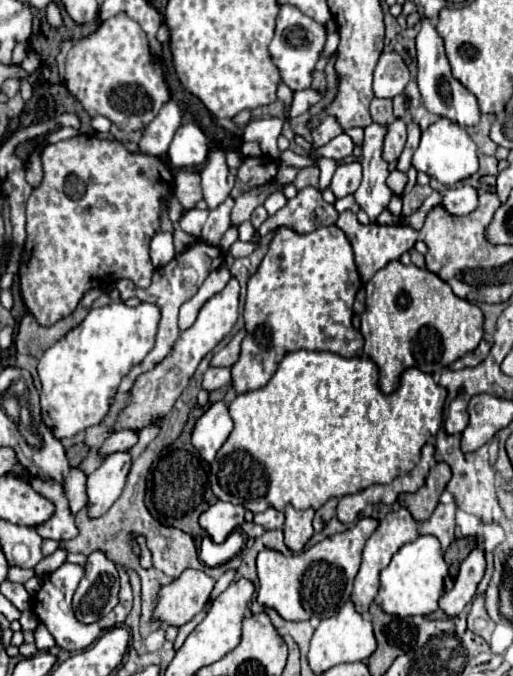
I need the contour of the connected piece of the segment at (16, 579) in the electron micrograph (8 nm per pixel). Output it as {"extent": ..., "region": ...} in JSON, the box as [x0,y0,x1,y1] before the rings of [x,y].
{"extent":[7,567,35,583],"region":[[[11,567],[11,569],[9,569],[9,575],[7,575],[7,579],[9,579],[9,581],[13,581],[13,583],[25,583],[25,581],[29,581],[33,575],[35,575],[35,571],[33,571],[33,569]]]}

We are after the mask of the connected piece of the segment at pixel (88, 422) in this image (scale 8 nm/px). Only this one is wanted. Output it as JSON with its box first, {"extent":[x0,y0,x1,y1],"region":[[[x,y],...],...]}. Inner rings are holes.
{"extent":[37,303,161,439],"region":[[[109,303],[101,309],[91,309],[81,325],[43,353],[37,367],[43,385],[41,411],[45,425],[57,439],[73,437],[103,421],[121,379],[153,349],[159,319],[161,311],[153,303],[141,303],[137,307]]]}

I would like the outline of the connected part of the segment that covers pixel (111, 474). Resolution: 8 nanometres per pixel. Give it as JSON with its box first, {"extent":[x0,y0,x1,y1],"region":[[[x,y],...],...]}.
{"extent":[87,453,131,517],"region":[[[129,453],[107,457],[99,469],[87,477],[87,517],[101,517],[121,495],[131,467]]]}

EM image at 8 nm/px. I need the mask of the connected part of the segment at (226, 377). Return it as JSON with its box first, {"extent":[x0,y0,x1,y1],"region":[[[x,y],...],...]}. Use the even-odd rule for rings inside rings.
{"extent":[203,367,231,391],"region":[[[209,367],[207,373],[203,375],[205,391],[215,391],[227,383],[231,383],[231,371],[227,367]]]}

